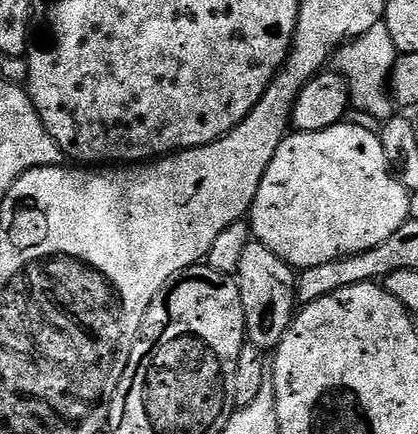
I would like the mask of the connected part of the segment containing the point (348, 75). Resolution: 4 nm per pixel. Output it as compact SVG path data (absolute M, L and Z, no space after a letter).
M380 21L368 32L359 38L353 39L349 44L341 47L336 54L337 73L342 75L350 90L350 103L357 113L372 116L380 124L395 117L396 103L388 89L390 73L399 60L396 44L392 42L392 35L388 32L385 21Z

